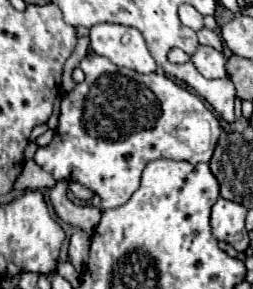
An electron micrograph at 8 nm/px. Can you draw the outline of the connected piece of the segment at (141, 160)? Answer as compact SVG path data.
M96 53L86 55L80 67L86 79L80 85L76 85L74 91L64 95L58 131L54 133L50 145L40 147L34 155L34 161L44 171L48 171L54 179L80 181L96 195L100 195L102 209L114 209L126 203L130 195L138 189L140 173L146 167L146 163L160 157L174 159L174 161L190 161L190 163L200 163L200 161L206 163L210 159L216 141L222 133L222 127L216 115L204 105L204 101L198 95L176 85L170 77L166 77L160 71L142 75L122 67L122 77L120 77L120 67Z

